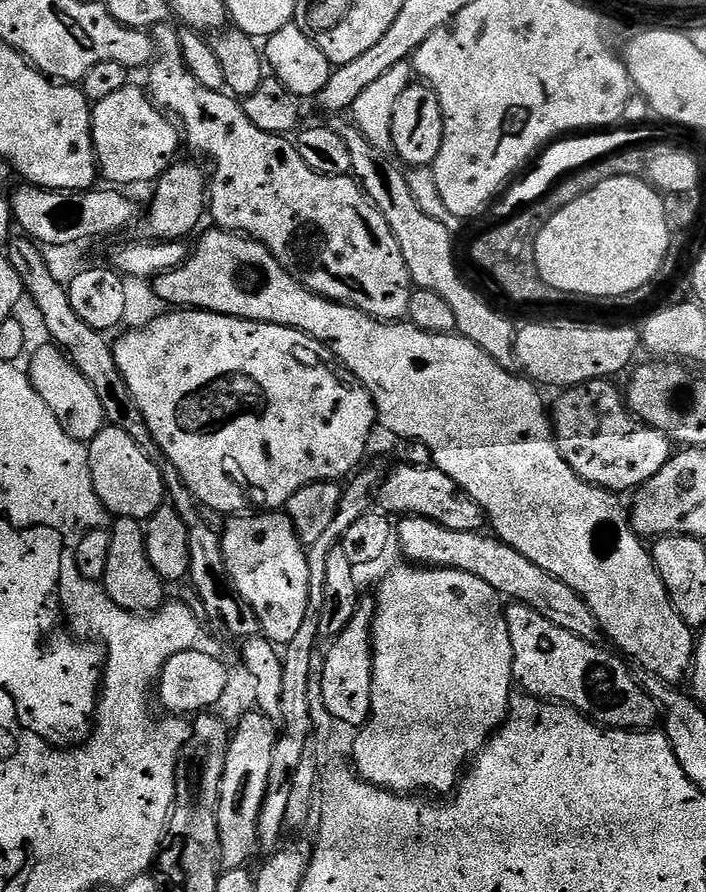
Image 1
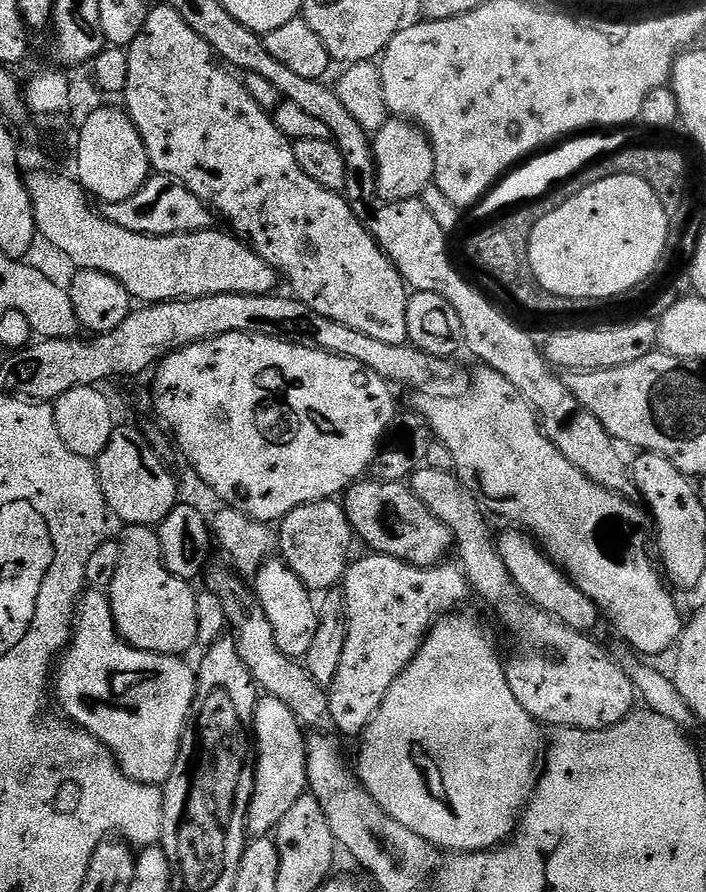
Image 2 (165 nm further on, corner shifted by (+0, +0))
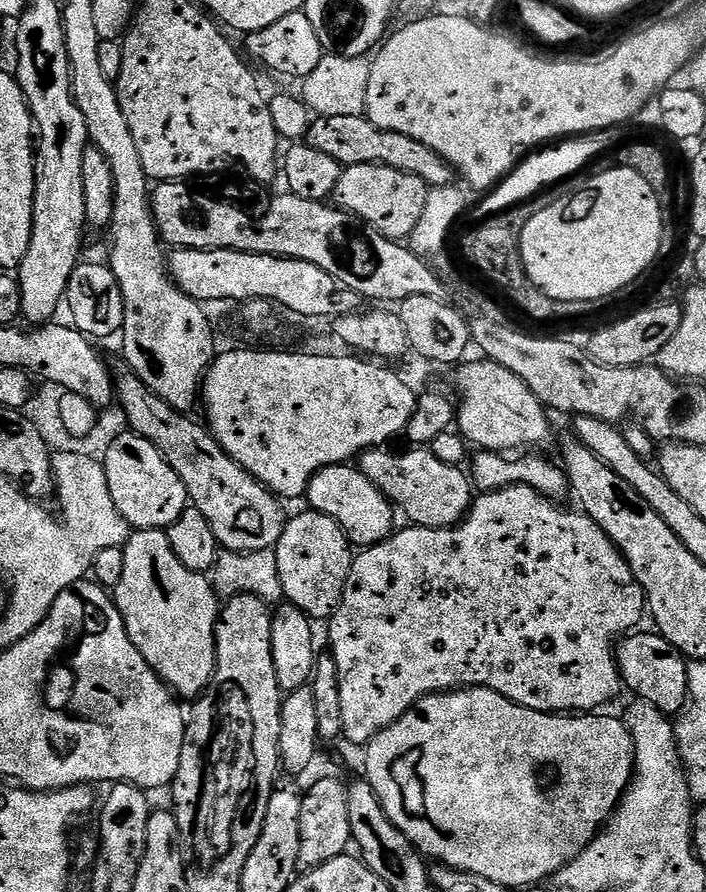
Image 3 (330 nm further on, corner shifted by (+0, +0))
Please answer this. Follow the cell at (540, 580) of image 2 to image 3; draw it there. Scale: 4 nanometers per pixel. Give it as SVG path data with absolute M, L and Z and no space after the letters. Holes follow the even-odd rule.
M636 630L631 634L623 637L615 645L616 665L620 671L620 678L625 689L628 688L633 693L635 699L645 700L654 706L658 706L658 710L662 710L665 716L672 718L677 714L685 711L688 699L688 665L689 661L673 644L666 642L666 638L657 634L655 631Z

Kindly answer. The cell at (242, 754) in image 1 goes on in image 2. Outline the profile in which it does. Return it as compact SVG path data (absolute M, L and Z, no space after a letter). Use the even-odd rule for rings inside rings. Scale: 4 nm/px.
M267 694L261 695L254 706L254 751L256 754L256 777L254 788L248 807L247 831L253 837L268 836L282 822L286 810L298 802L298 798L305 795L308 787L308 775L306 774L306 732L300 727L298 718L294 718L294 710L286 706L286 702L278 702L278 698Z

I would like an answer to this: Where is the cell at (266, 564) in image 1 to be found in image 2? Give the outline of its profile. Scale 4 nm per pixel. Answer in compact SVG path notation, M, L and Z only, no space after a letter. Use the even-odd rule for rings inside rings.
M280 558L265 560L255 576L254 591L258 602L262 602L262 610L266 610L270 626L274 626L274 642L278 642L278 650L293 658L303 658L310 650L310 642L314 642L316 633L318 608L313 593L309 592L298 574L294 574L294 570L290 570L290 566Z

